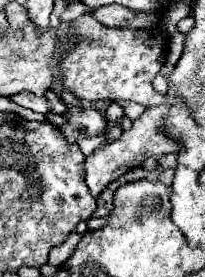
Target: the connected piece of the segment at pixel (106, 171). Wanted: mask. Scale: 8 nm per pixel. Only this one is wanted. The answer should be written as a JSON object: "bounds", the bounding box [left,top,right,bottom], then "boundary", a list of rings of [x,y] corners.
{"bounds":[83,108,179,198],"boundary":[[[147,108],[129,130],[125,130],[117,140],[113,142],[105,142],[101,146],[95,148],[95,152],[91,156],[85,158],[83,162],[83,170],[85,170],[85,182],[91,190],[91,194],[97,198],[101,194],[103,188],[107,188],[113,180],[117,180],[119,176],[123,176],[125,172],[143,166],[149,158],[161,158],[165,154],[171,152],[179,152],[179,144],[171,142],[171,138],[167,138],[161,130],[159,130],[159,118],[165,116],[169,108]]]}

